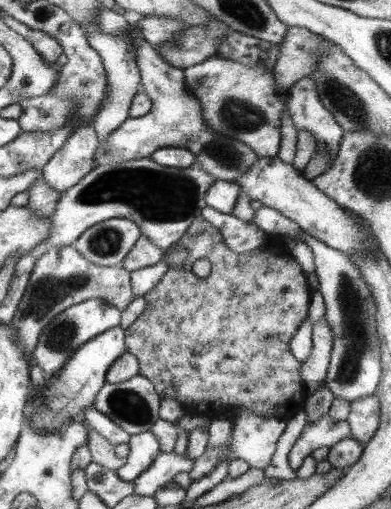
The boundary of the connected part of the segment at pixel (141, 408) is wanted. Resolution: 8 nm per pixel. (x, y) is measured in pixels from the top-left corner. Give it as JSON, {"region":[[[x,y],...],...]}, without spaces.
{"region":[[[137,374],[119,383],[105,382],[105,385],[93,398],[92,407],[132,436],[149,430],[153,423],[159,419],[157,416],[159,401],[161,398],[155,392],[152,383],[146,377]]]}

